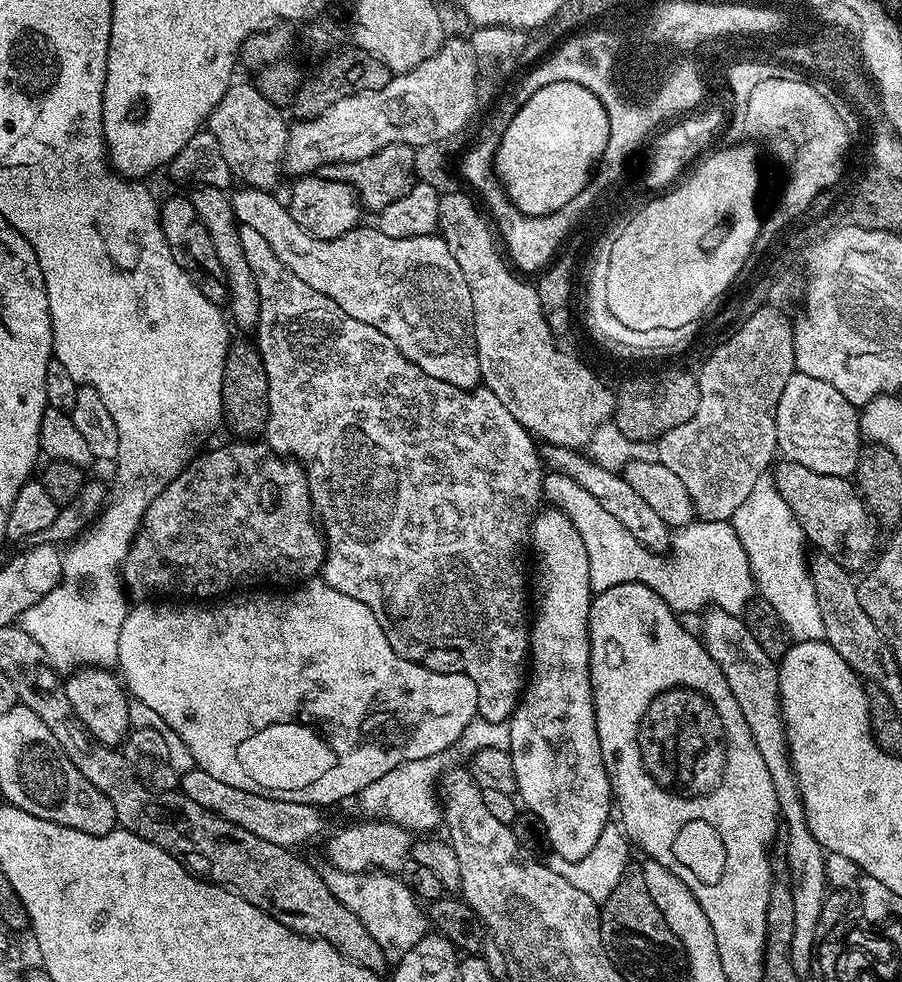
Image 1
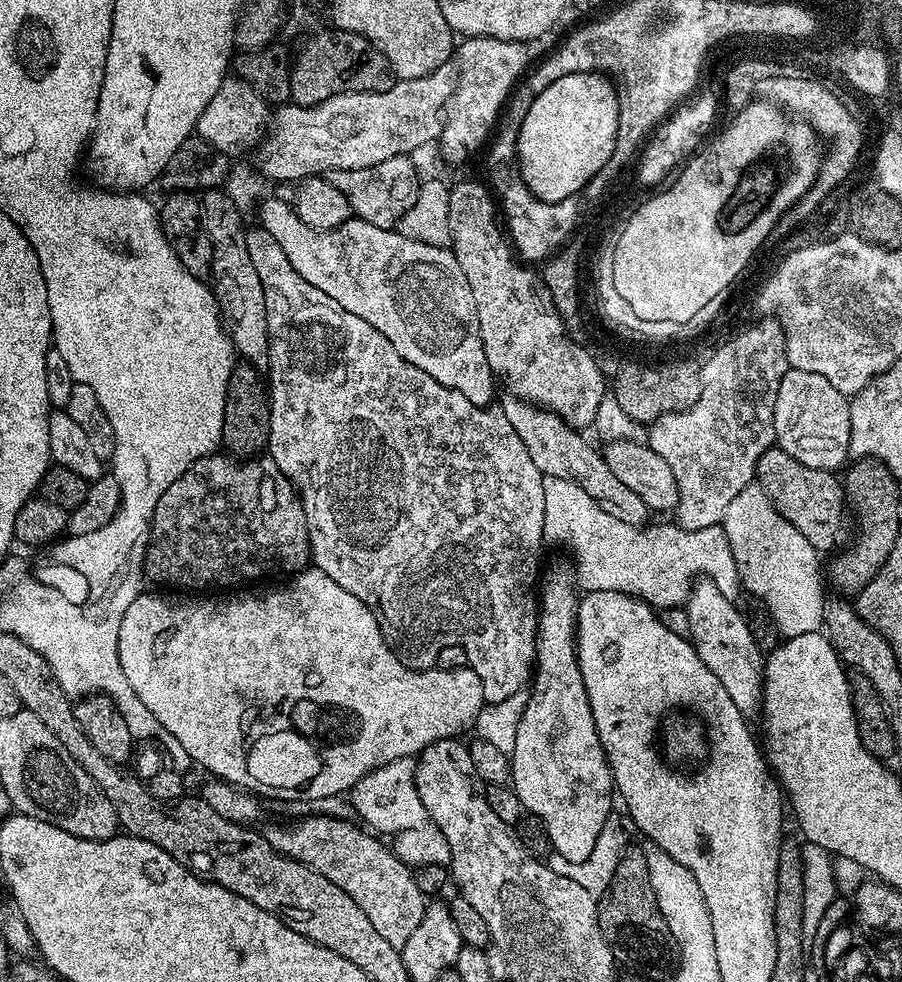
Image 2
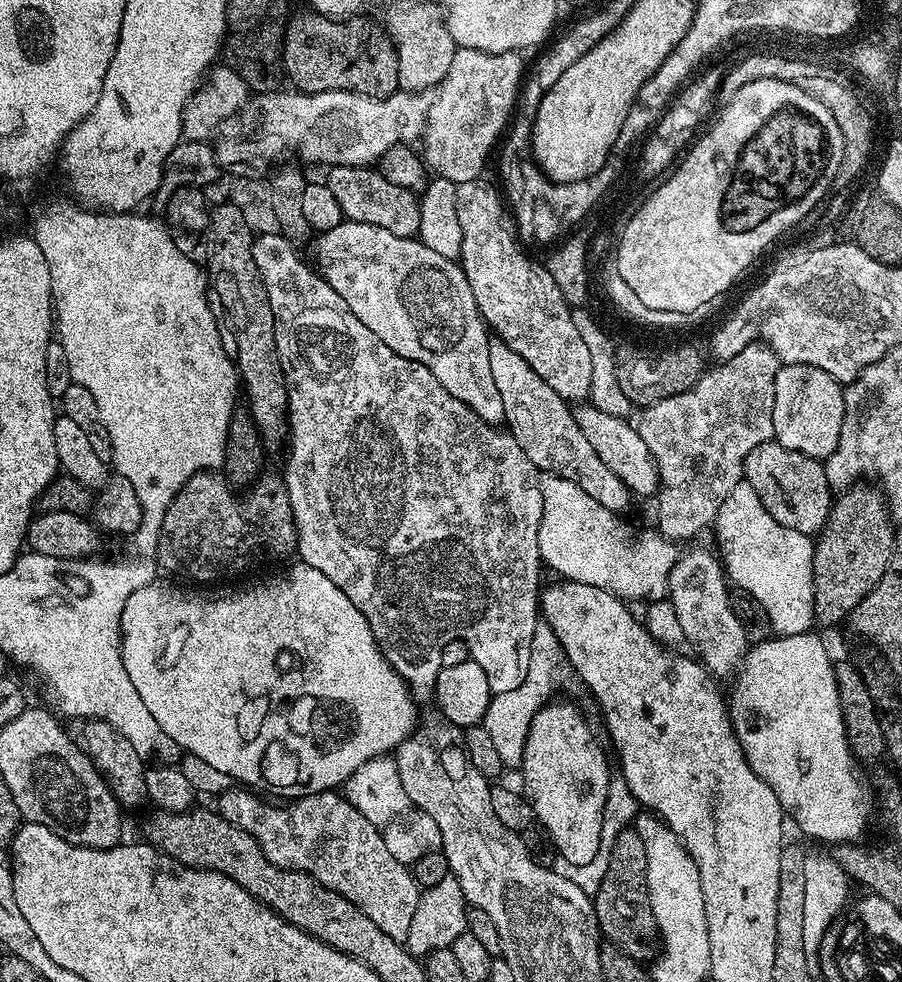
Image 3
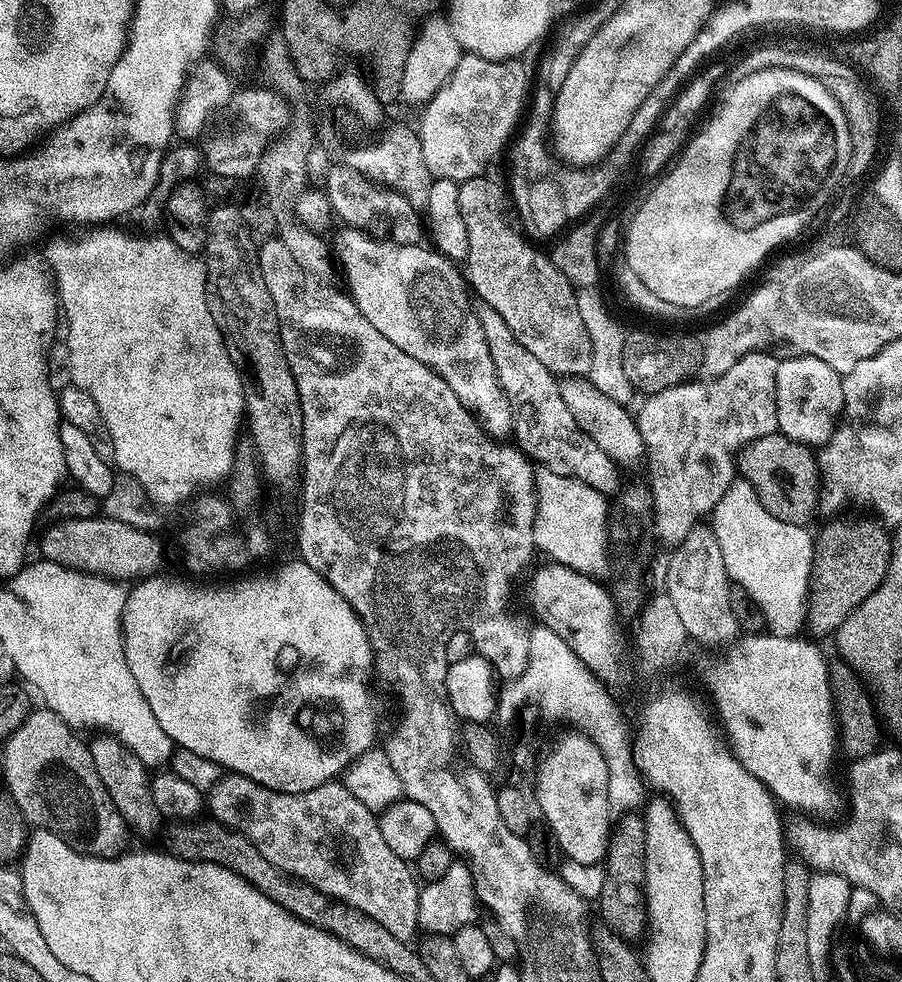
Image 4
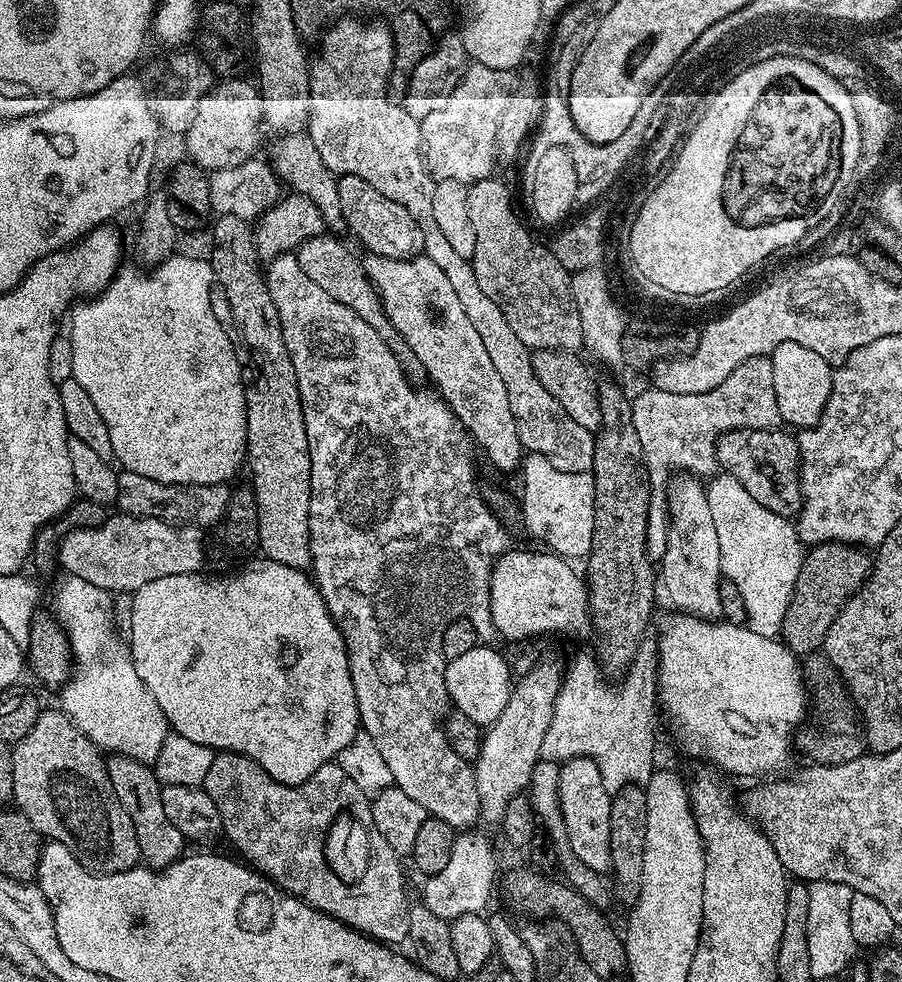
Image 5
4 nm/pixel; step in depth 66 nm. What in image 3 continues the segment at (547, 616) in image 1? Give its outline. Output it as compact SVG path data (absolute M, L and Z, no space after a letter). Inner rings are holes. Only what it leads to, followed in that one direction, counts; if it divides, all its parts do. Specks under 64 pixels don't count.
M549 702L532 715L528 734L524 737L522 767L525 788L523 791L532 805L535 819L548 831L551 847L560 851L565 865L577 868L590 862L600 849L610 771L608 772L608 760L604 757L591 726L584 721L583 714L574 705Z

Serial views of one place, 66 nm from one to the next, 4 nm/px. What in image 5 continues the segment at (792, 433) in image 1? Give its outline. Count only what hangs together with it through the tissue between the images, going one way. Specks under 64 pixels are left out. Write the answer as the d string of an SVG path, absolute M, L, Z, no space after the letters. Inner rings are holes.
M782 342L770 354L774 370L774 398L778 398L780 419L786 425L793 424L796 430L812 428L822 418L826 402L832 389L833 365L826 358L814 354L814 350L806 350L806 346L798 346L798 342Z

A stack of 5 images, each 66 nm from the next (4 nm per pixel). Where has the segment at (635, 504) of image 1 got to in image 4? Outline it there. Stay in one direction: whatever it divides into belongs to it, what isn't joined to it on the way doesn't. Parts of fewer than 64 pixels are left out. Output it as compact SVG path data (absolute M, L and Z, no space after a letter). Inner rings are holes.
M480 304L475 309L475 313L482 326L486 346L490 346L490 358L494 358L494 370L498 374L506 398L510 401L512 430L515 443L520 451L541 469L554 474L562 474L566 478L574 478L578 482L586 482L590 486L594 486L594 490L605 494L615 493L622 482L619 480L616 470L617 461L611 460L598 446L598 442L594 442L594 438L587 436L578 426L578 422L574 422L574 414L570 414L566 402L562 402L557 377L548 371L545 364L538 362L538 358L534 358L534 354L530 354L530 350L526 350L526 346L522 346L522 342L518 342L514 338L514 330L510 330L510 326L506 326L506 322L502 322L502 314L498 314L498 310Z

